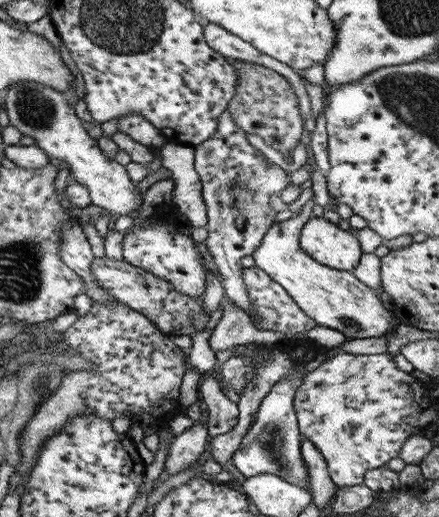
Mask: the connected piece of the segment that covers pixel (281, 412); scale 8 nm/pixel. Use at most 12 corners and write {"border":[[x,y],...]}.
{"border":[[300,362],[262,397],[231,461],[312,496],[293,407]]}

